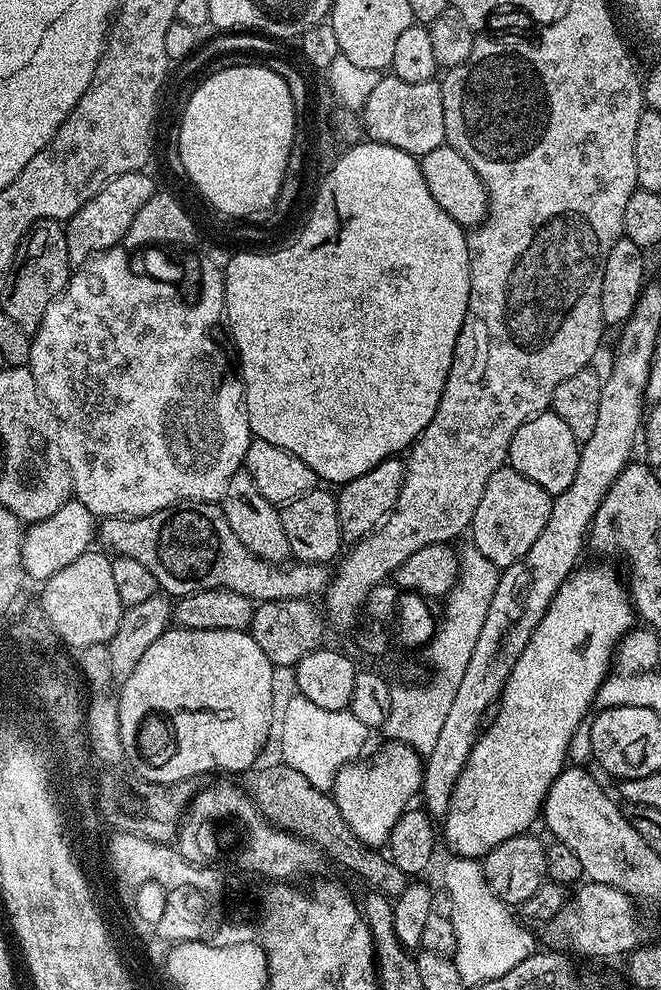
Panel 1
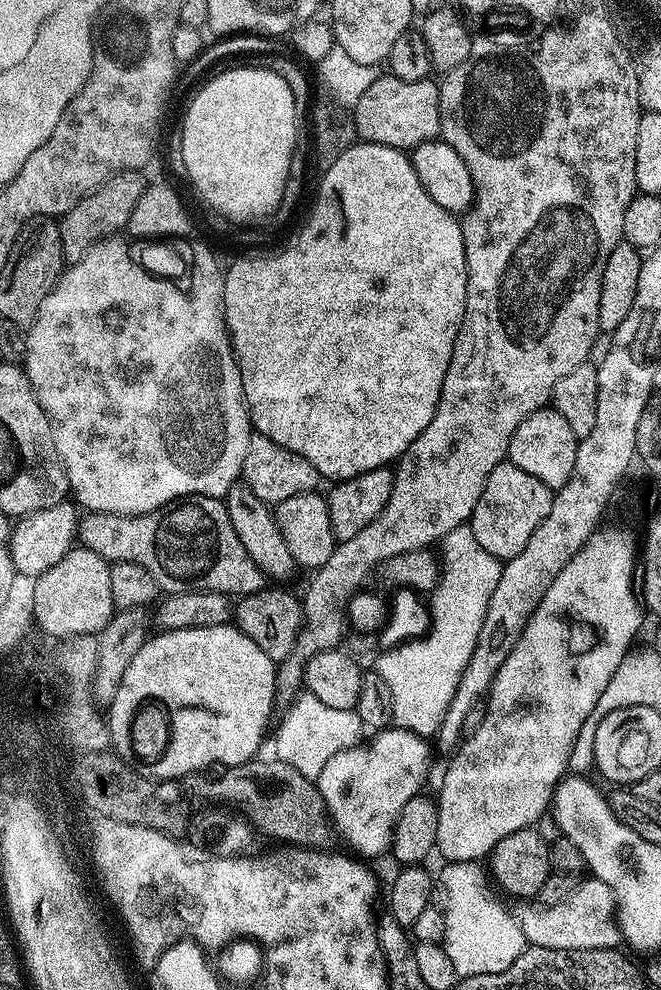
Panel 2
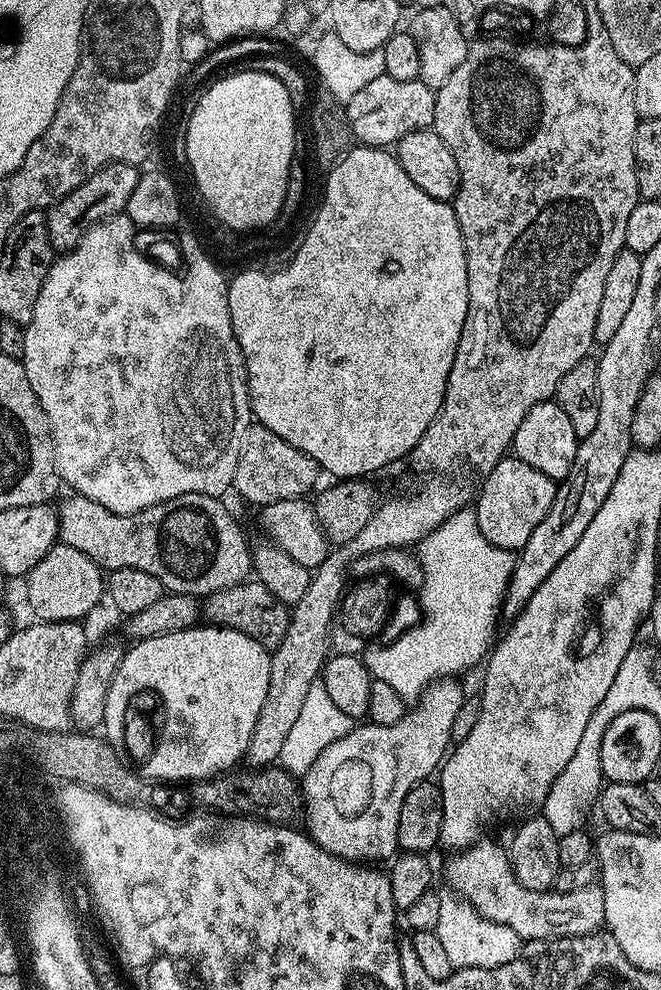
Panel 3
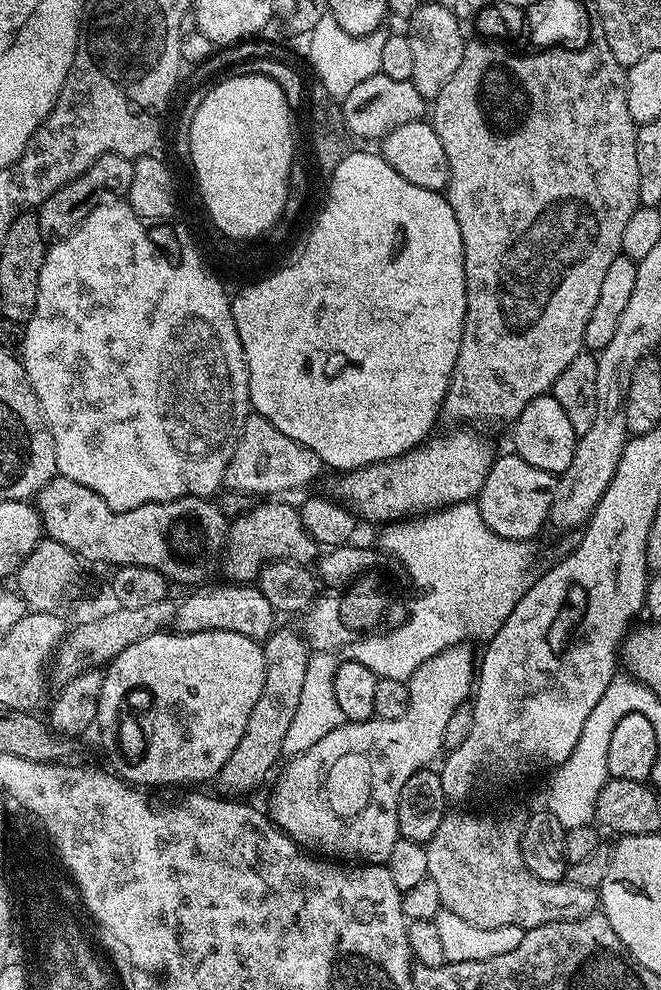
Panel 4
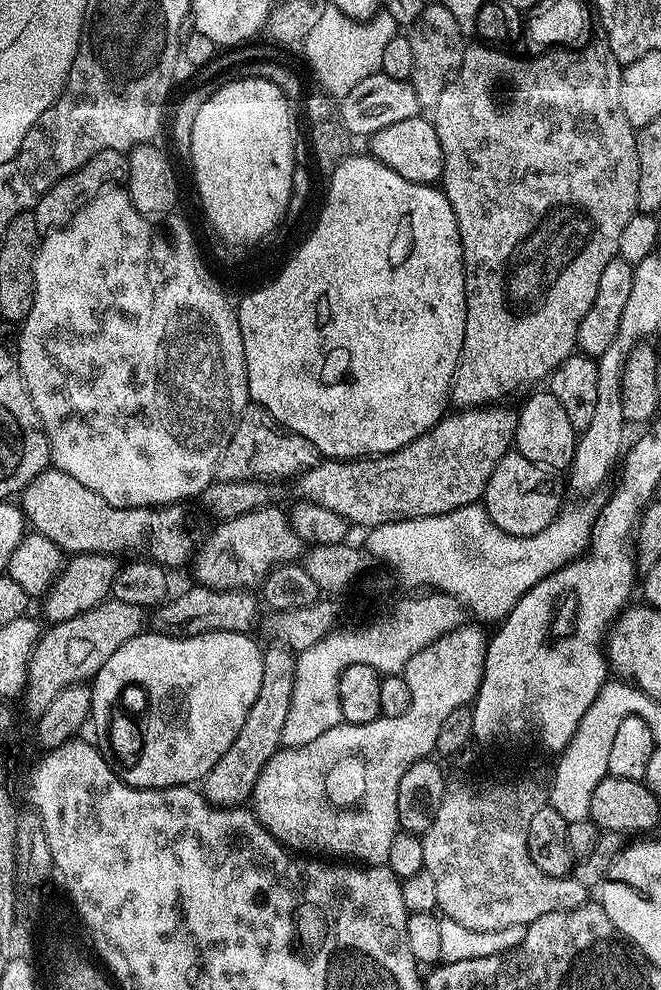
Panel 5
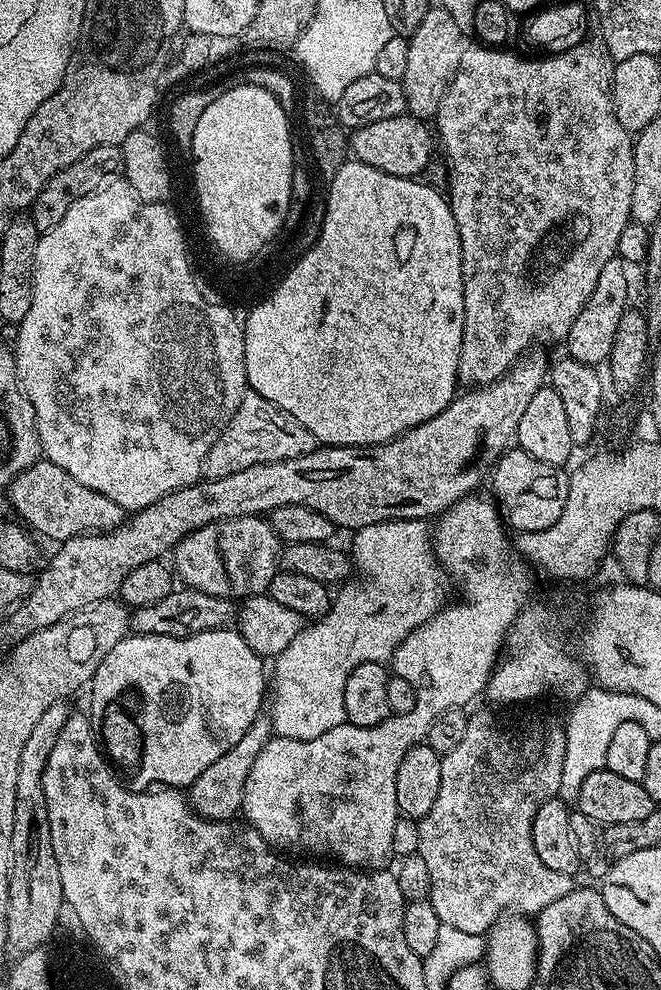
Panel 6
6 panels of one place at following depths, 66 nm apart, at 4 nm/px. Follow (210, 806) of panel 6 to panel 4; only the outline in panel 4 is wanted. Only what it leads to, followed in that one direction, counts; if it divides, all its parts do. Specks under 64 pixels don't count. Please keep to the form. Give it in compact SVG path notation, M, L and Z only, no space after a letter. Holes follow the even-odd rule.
M282 628L273 631L272 635L263 641L262 694L258 694L258 702L254 702L254 710L250 710L250 722L246 722L246 734L242 742L234 746L234 754L226 758L226 764L222 766L218 777L221 788L219 791L228 798L247 797L244 796L247 792L254 791L268 775L273 775L277 767L276 759L284 752L290 722L294 722L294 713L298 710L298 698L302 696L302 681L306 679L310 648L299 631L296 633Z

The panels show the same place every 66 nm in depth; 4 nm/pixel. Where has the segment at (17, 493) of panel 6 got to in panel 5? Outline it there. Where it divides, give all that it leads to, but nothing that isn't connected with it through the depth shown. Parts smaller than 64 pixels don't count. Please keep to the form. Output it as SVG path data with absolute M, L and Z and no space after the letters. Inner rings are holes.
M49 466L40 472L19 493L18 504L24 514L24 519L35 531L42 533L50 542L59 546L61 553L79 554L82 552L102 552L105 554L121 554L127 548L136 548L143 540L148 540L152 547L151 559L164 565L165 569L180 568L189 563L194 554L194 540L188 529L188 516L183 512L179 503L160 506L157 508L119 508L110 506L106 498L94 494L87 486L82 486L70 474Z

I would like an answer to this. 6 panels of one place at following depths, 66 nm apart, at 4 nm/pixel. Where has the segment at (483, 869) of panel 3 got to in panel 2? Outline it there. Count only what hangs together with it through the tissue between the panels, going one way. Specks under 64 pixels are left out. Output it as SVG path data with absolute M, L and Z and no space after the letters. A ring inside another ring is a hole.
M595 878L581 879L575 892L571 892L560 904L520 902L514 915L520 923L527 943L534 948L554 950L592 950L616 948L621 943L620 926L616 919L616 900L610 886Z

